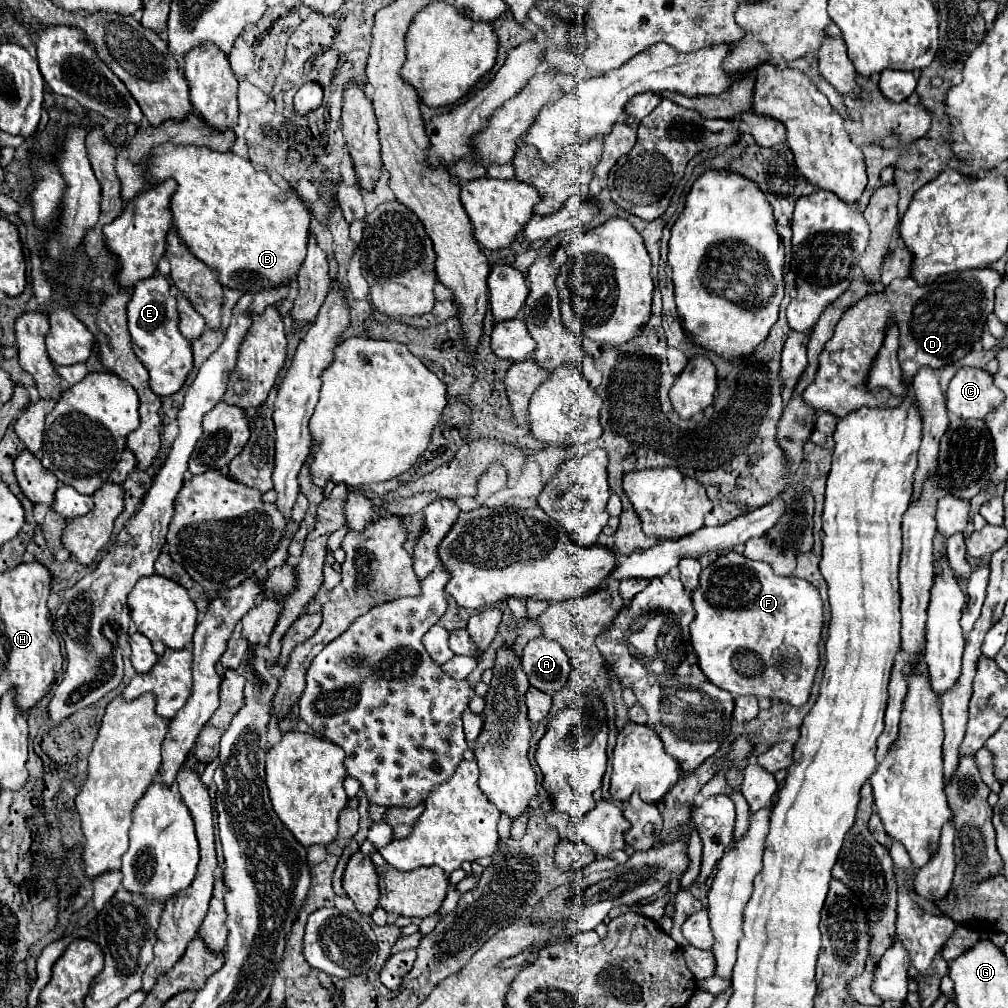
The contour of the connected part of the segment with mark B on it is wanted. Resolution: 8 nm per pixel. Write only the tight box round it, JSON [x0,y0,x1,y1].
[148,144,312,292]

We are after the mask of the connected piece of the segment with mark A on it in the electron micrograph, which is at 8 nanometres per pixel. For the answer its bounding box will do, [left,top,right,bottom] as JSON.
[522,636,570,694]

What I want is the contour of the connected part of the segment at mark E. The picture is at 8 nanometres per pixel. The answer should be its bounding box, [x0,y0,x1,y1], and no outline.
[128,274,204,396]

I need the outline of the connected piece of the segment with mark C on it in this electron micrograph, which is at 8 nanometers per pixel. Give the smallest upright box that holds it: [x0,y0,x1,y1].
[946,366,1002,418]

